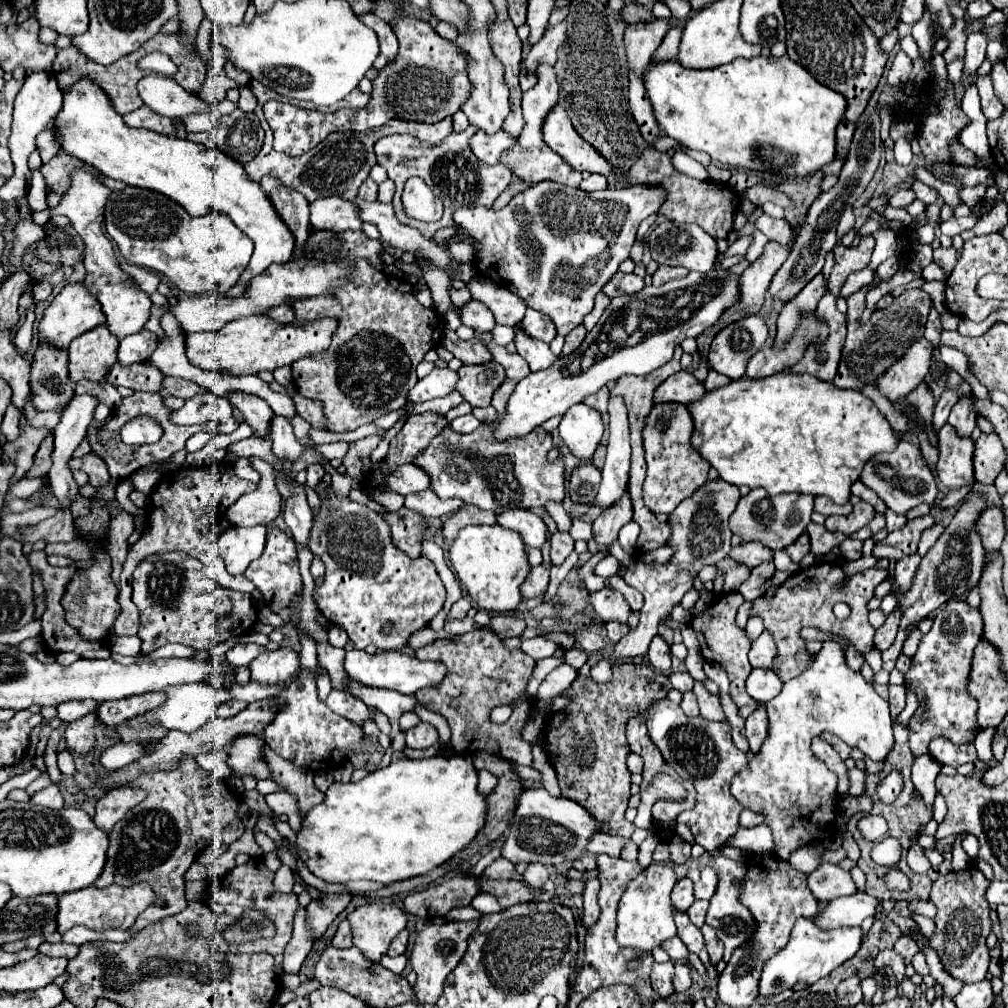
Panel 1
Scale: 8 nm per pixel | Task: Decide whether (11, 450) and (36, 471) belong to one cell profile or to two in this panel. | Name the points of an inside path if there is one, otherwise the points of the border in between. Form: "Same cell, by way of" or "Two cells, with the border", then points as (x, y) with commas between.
Two cells, with the border (26, 476), (26, 473), (32, 468), (34, 455), (38, 452), (40, 443), (50, 432)

